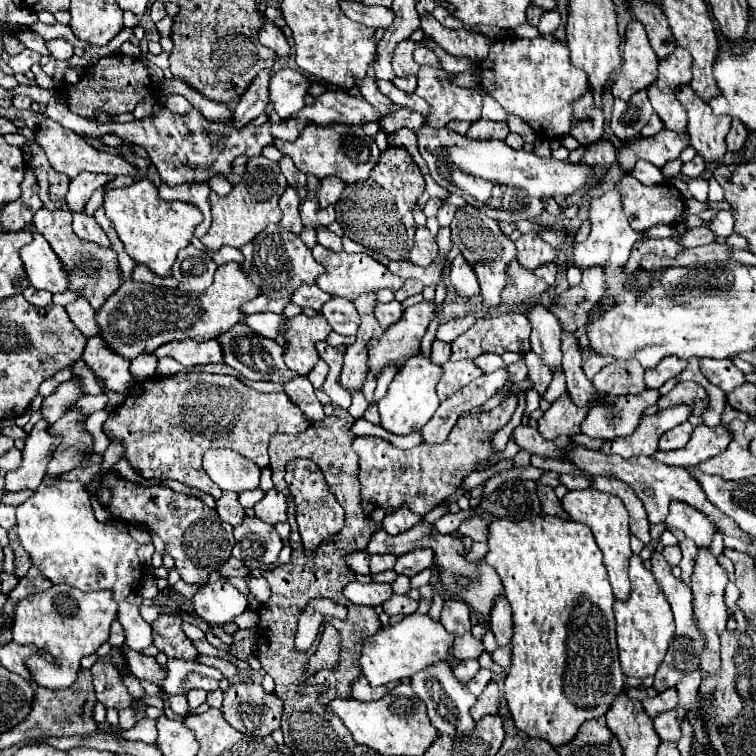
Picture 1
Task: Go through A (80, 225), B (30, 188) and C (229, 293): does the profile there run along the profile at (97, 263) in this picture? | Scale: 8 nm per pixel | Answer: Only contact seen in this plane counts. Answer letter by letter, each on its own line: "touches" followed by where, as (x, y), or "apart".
A: touches (83, 239)
B: touches (33, 215)
C: touches (108, 297)

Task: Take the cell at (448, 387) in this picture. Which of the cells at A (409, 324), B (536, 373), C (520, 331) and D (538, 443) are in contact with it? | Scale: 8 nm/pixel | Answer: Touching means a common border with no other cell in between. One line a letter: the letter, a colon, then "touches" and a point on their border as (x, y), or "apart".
A: apart
B: apart
C: touches (461, 359)
D: apart

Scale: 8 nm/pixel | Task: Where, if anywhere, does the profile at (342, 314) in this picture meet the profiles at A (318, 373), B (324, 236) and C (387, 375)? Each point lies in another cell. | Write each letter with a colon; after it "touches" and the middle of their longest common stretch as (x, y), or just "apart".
A: apart
B: apart
C: apart

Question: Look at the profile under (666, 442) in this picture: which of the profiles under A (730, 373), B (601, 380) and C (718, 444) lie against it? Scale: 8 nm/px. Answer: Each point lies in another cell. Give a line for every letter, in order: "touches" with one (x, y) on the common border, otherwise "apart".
A: apart
B: apart
C: touches (679, 447)

